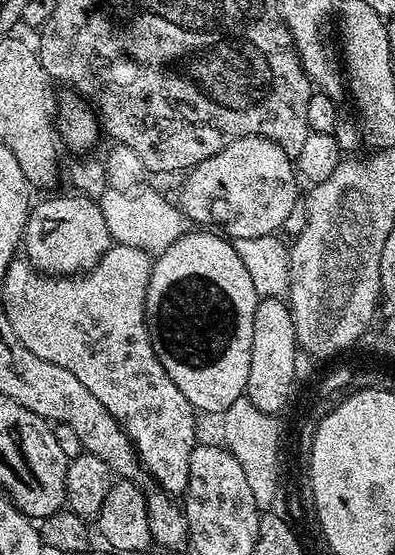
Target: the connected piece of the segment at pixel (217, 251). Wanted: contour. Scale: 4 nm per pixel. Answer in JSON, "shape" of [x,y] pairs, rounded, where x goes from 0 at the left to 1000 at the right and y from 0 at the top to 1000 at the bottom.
{"shape":[[[524,413],[466,420],[390,468],[372,523],[372,589],[382,595],[382,620],[418,672],[428,672],[438,694],[468,708],[496,742],[562,744],[625,703],[641,629],[641,575],[661,533],[646,523],[610,463],[595,454],[592,436],[577,434],[562,422],[532,423],[514,414]]]}

